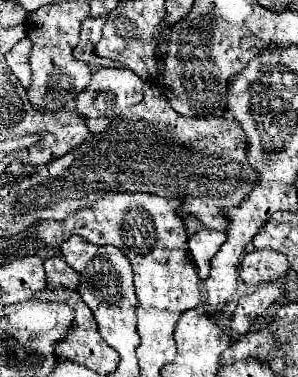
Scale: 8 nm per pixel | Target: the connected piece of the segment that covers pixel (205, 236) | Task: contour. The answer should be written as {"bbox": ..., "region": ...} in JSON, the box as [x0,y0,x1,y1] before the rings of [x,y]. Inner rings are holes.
{"bbox":[189,230,227,280],"region":[[[199,230],[189,238],[189,252],[199,268],[199,278],[205,280],[209,274],[209,260],[215,256],[215,252],[221,248],[221,244],[227,240],[225,232],[217,230]]]}

